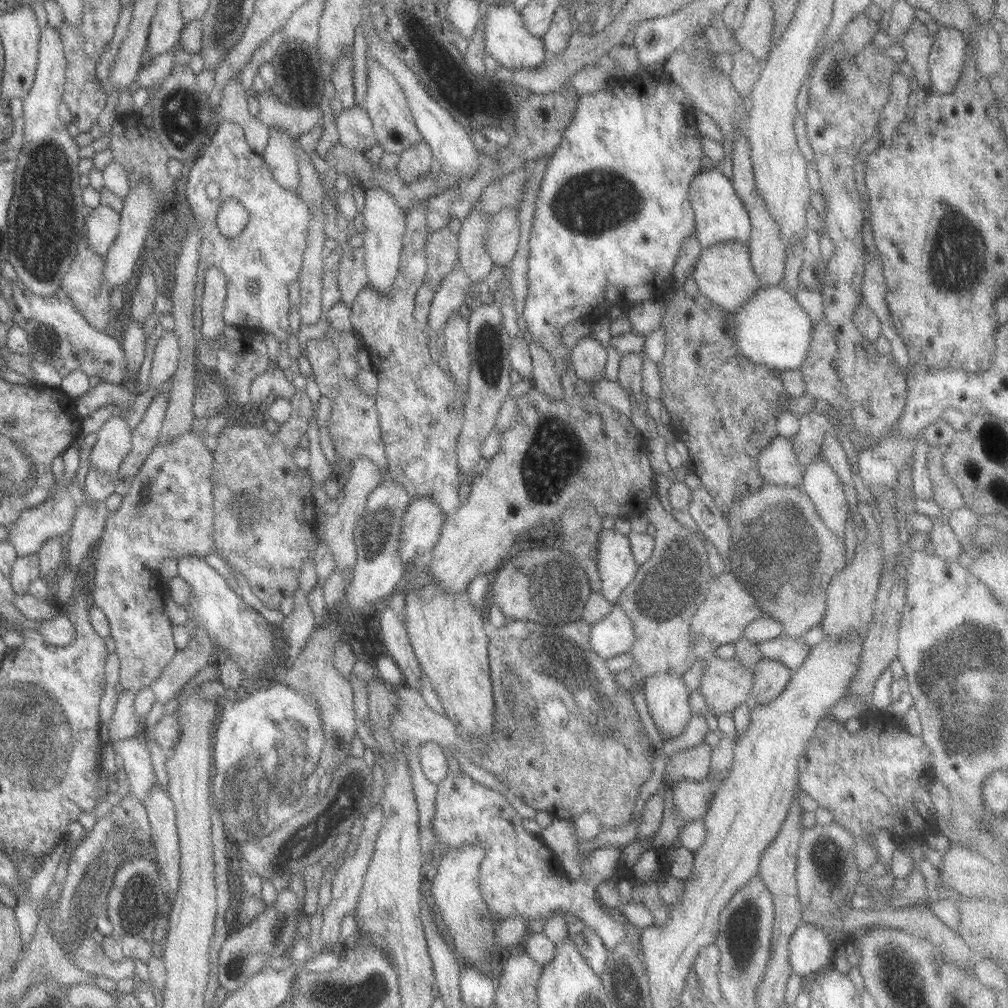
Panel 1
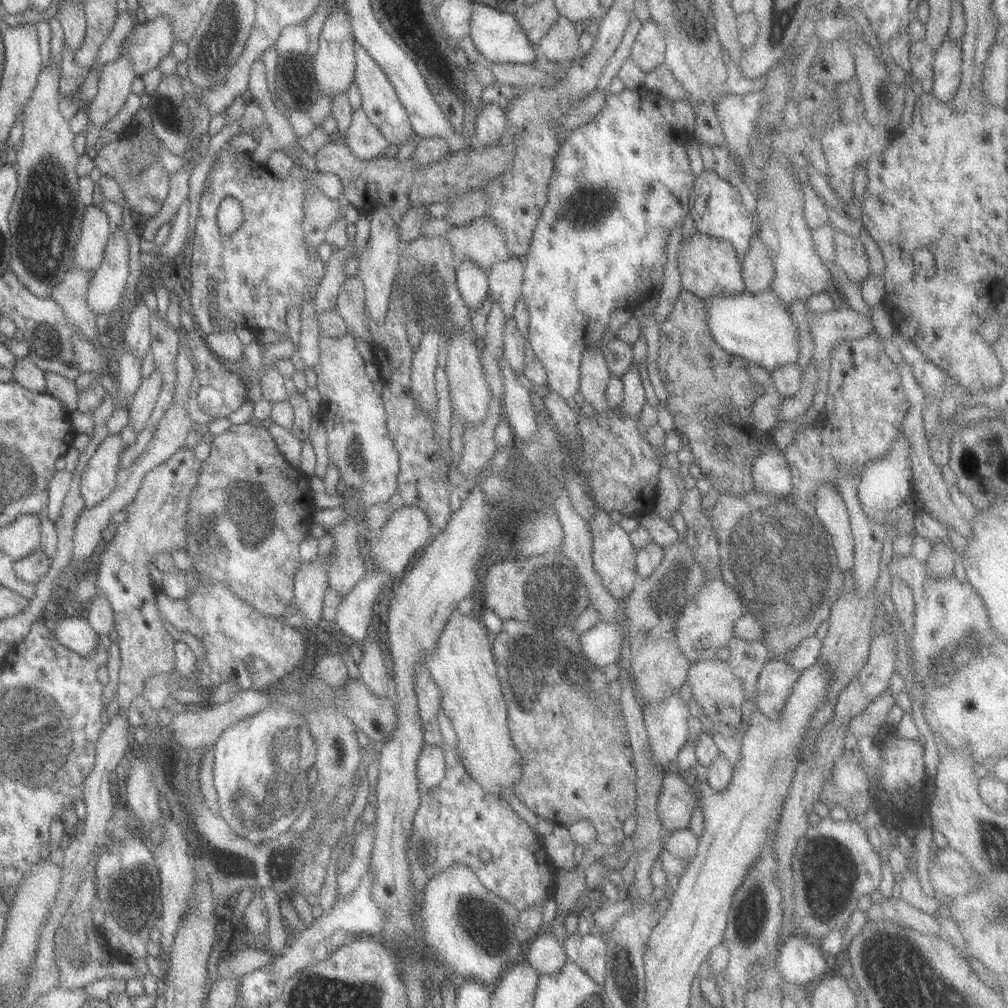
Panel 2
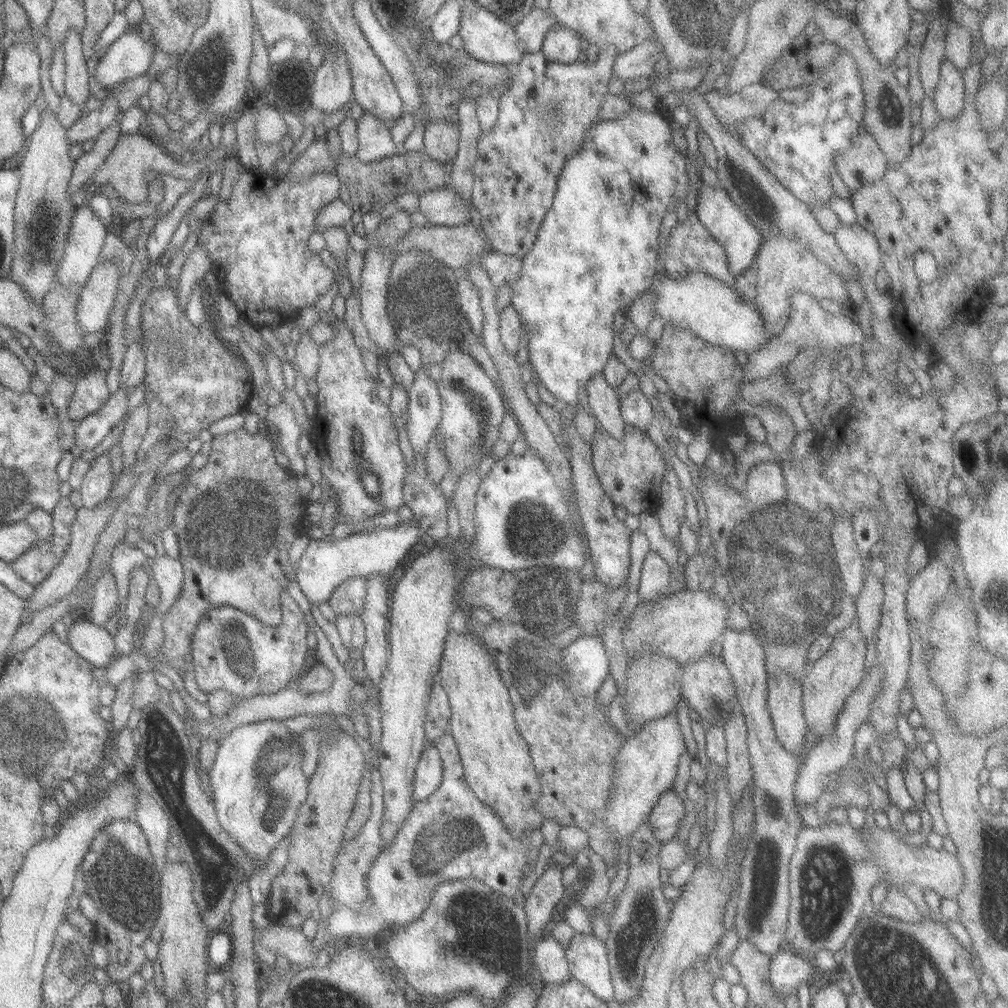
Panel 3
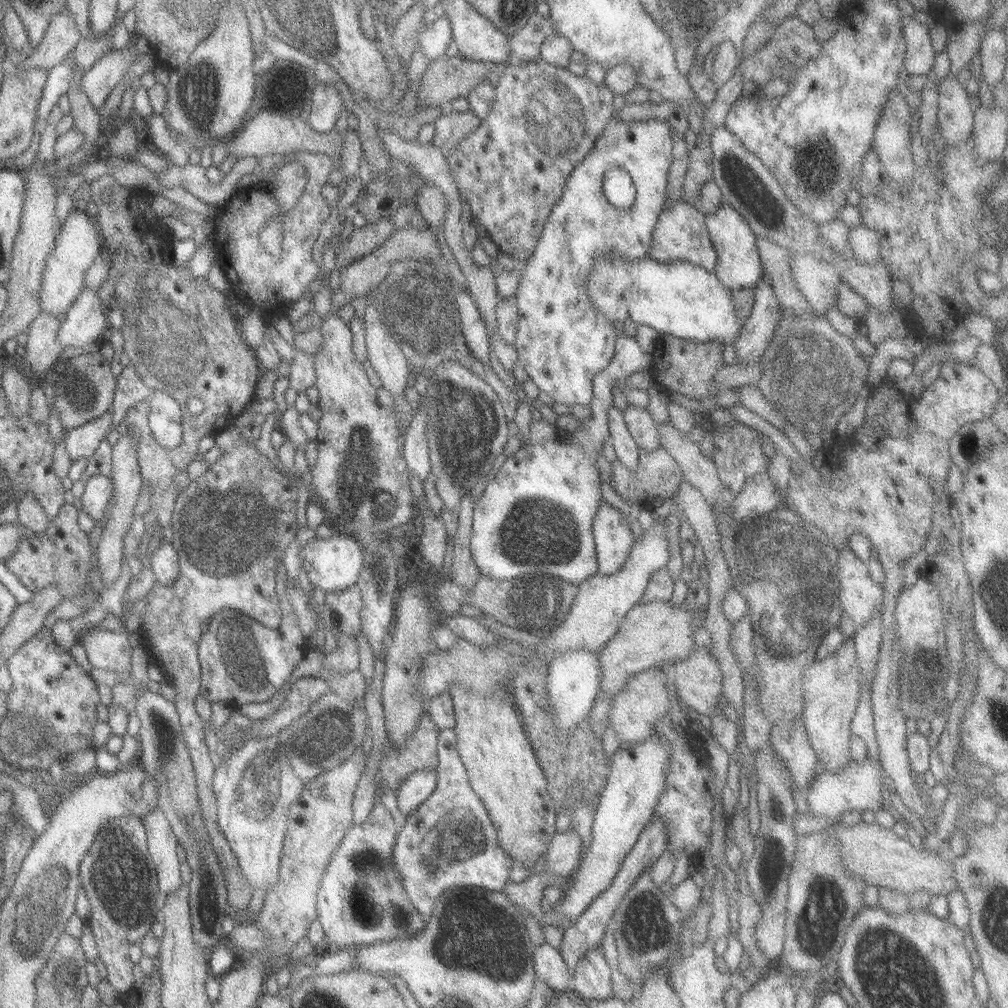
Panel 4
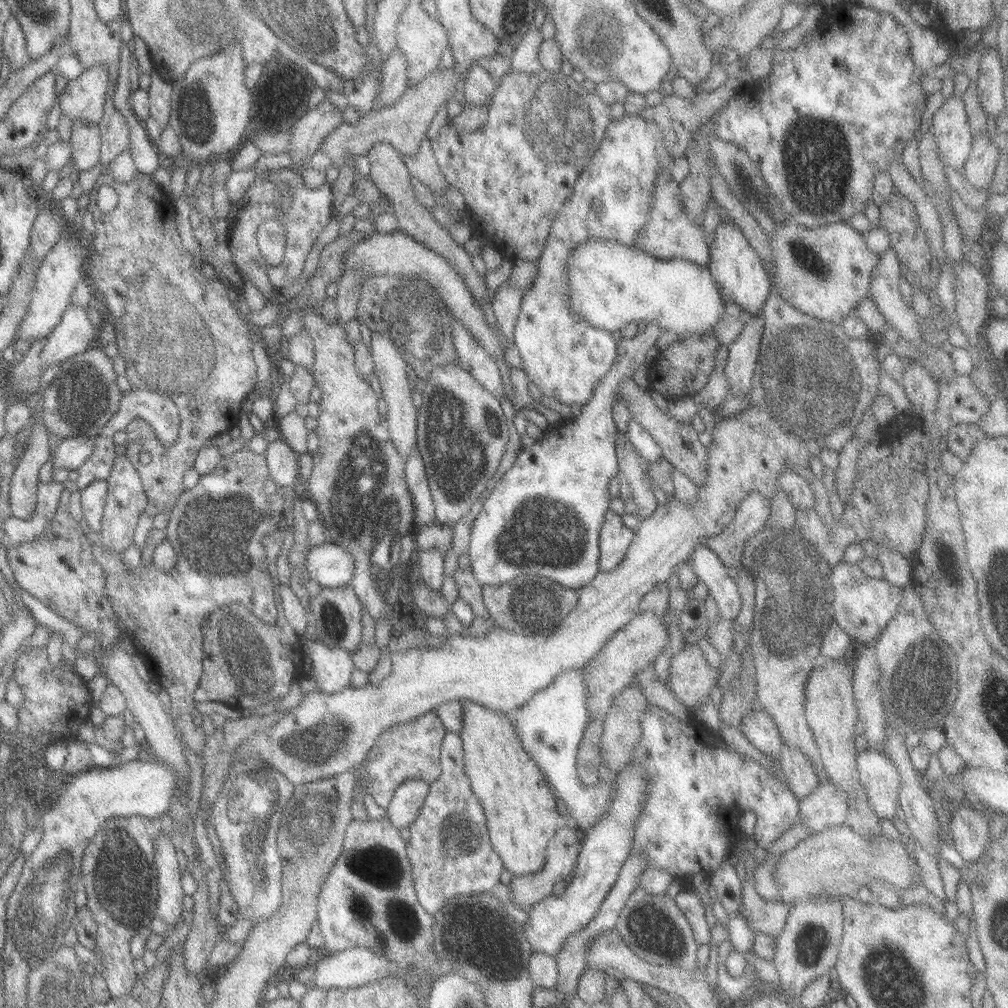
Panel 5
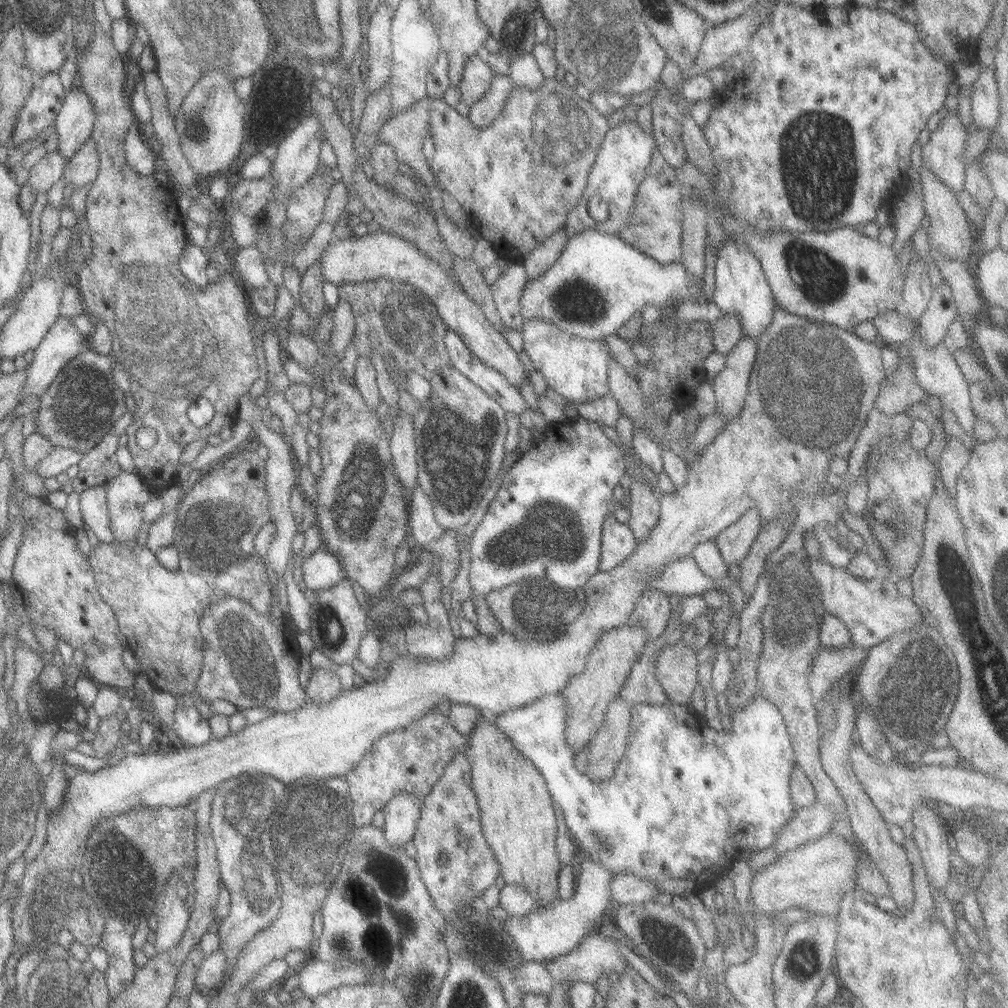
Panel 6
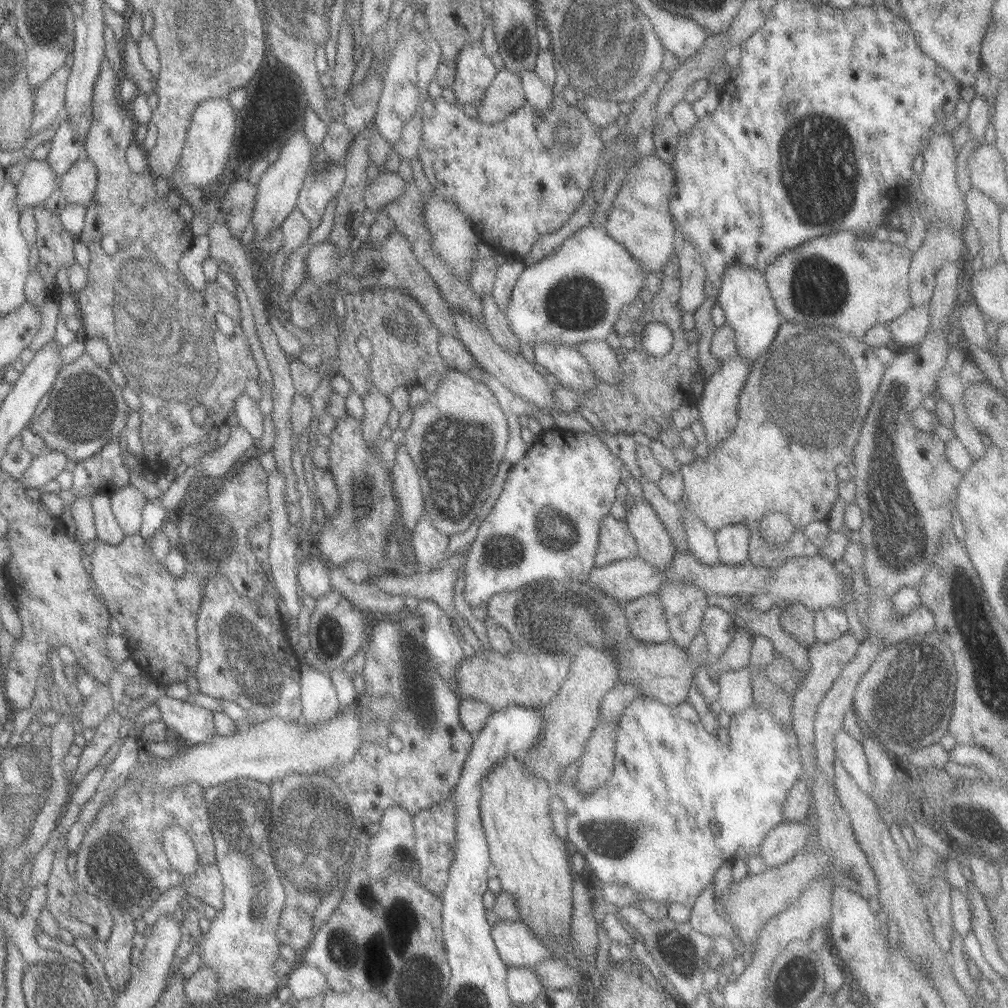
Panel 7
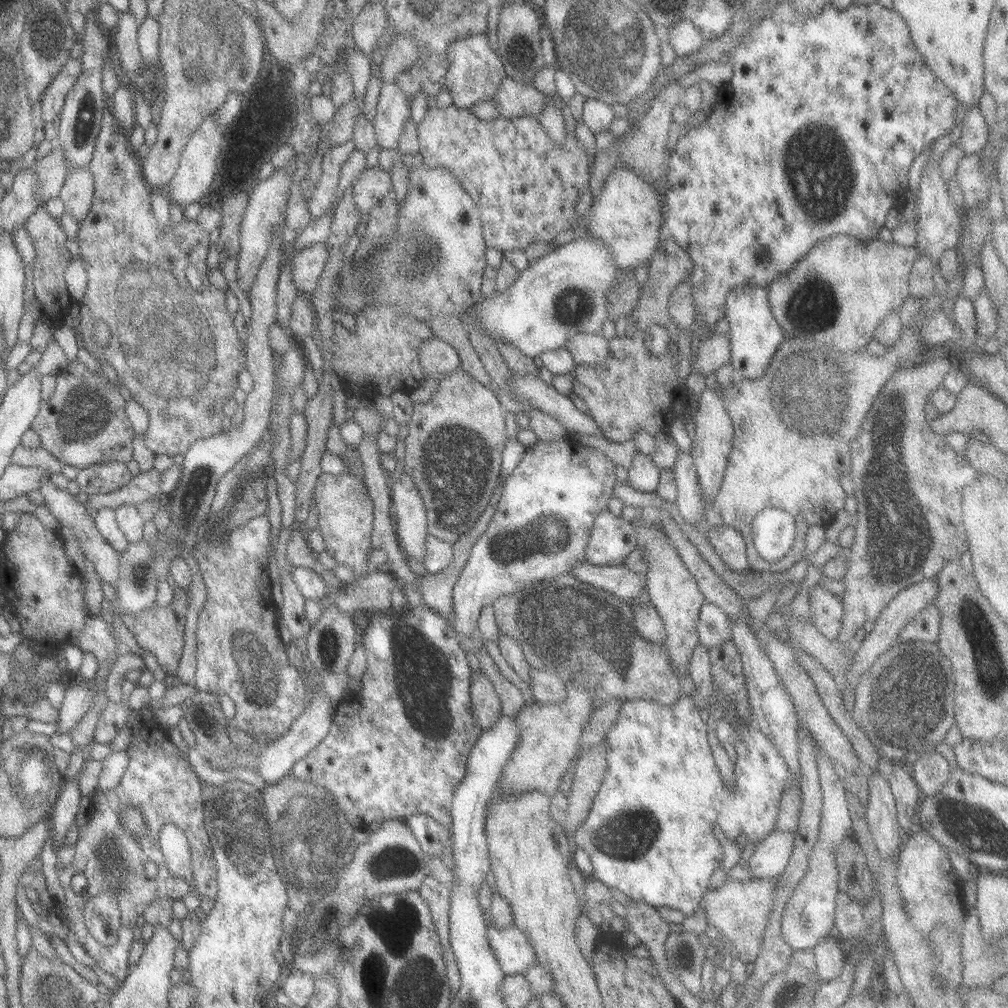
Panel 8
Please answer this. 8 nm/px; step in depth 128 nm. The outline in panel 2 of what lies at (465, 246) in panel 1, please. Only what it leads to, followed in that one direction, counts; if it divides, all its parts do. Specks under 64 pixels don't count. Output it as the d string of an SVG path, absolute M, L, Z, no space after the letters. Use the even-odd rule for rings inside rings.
M468 260L457 263L454 267L454 285L468 310L476 310L487 295L484 271Z

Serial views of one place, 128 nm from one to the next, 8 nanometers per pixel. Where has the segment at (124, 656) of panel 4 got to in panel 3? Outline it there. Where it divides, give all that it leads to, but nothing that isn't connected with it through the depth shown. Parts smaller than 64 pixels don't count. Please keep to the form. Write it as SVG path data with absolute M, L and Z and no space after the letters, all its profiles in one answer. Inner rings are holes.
M82 616L73 620L67 632L67 644L94 668L103 669L111 664L111 655L116 659L112 635L104 627L91 624Z

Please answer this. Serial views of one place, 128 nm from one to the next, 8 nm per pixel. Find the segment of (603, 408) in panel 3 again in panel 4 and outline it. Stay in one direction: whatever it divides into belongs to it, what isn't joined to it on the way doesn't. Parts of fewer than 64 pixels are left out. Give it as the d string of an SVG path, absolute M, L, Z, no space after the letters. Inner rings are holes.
M611 406L607 410L607 432L608 441L615 452L617 461L621 463L627 471L635 471L637 467L637 446L633 443L627 428L625 427L622 412Z

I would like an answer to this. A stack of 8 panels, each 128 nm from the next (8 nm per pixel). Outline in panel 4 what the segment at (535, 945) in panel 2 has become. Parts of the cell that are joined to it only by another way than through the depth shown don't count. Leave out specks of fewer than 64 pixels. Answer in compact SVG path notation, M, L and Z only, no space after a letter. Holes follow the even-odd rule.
M543 943L531 952L531 968L534 975L549 988L563 991L569 987L570 973L561 959L559 950Z

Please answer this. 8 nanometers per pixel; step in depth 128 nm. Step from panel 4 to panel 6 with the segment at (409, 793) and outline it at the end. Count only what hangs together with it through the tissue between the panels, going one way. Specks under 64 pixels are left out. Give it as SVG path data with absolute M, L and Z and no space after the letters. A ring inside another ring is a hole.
M396 794L385 803L381 829L389 846L404 850L405 844L412 841L420 804L414 796L408 794Z

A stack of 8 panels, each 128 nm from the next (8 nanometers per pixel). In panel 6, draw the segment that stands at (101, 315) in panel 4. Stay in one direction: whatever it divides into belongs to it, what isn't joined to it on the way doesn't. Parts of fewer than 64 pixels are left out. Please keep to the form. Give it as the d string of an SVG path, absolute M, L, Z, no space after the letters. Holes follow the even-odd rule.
M59 316L56 321L47 329L45 336L41 342L32 350L32 359L25 369L25 386L21 390L21 398L19 403L25 401L29 397L40 397L45 393L45 390L55 380L57 373L67 364L71 357L81 353L85 347L83 345L83 334L79 333L71 322L70 318L63 318Z

